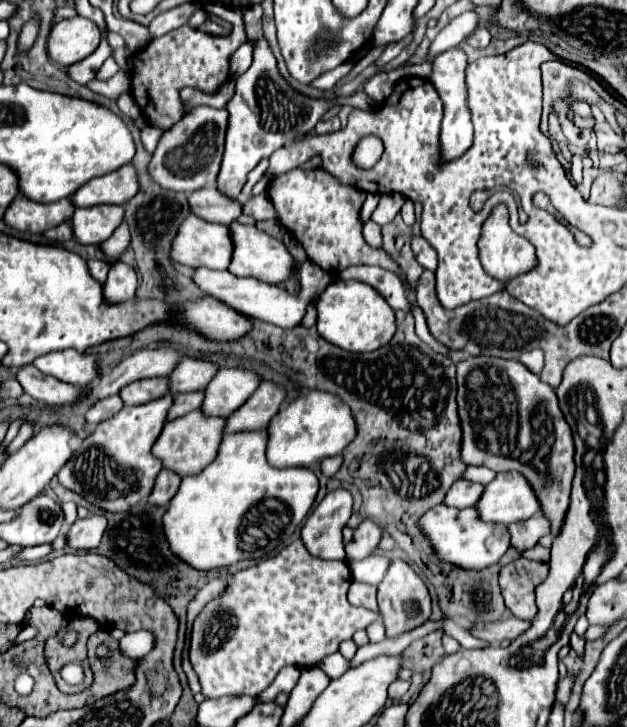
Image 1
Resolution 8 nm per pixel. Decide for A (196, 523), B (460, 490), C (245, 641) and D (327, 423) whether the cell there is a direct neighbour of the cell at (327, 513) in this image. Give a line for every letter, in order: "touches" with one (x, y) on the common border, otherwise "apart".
A: touches (305, 517)
B: apart
C: touches (316, 556)
D: apart

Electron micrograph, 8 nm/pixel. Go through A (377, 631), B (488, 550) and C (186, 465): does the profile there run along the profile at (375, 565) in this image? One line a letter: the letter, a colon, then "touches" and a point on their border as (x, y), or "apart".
A: apart
B: apart
C: apart

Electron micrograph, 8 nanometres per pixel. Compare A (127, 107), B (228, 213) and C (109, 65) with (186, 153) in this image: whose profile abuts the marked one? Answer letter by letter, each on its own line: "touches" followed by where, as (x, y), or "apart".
A: apart
B: touches (195, 190)
C: apart

